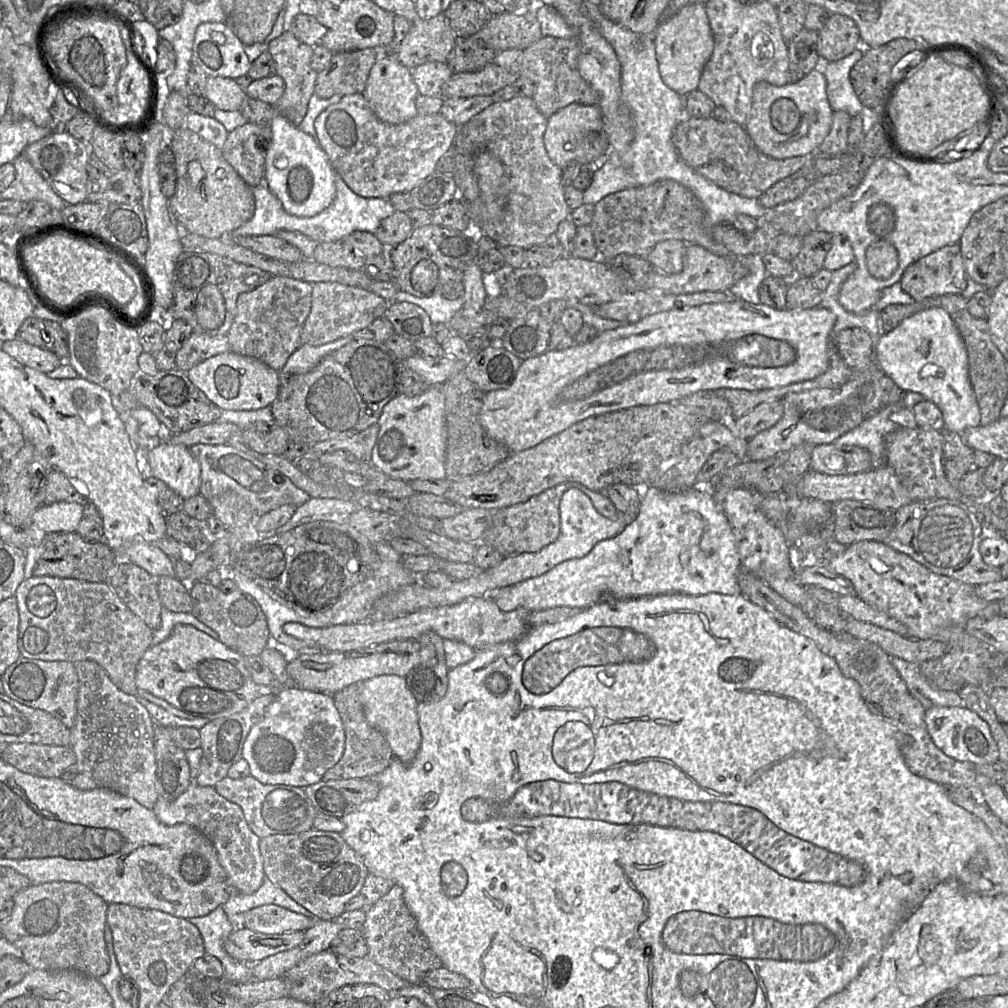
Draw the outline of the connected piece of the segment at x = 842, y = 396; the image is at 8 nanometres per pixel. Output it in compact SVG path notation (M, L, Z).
M861 328L840 331L836 334L836 348L851 369L848 381L836 388L815 389L784 396L781 419L748 441L747 460L761 461L779 453L788 453L803 444L833 443L883 407L902 403L904 391L875 361L872 338L867 331Z

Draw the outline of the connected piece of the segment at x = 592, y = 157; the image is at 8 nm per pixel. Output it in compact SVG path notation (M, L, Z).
M571 103L548 118L544 146L550 160L562 168L570 161L596 165L609 154L609 141L598 105Z

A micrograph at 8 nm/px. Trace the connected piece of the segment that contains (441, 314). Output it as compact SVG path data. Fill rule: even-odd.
M398 290L394 296L396 302L410 302L423 308L433 323L449 324L454 315L463 307L464 296L456 300L448 300L440 294L427 298L420 298L407 292Z

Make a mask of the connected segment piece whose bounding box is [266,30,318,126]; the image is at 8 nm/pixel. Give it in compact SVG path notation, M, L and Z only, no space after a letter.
M289 30L270 41L267 52L274 62L274 73L279 75L285 85L285 90L274 105L276 114L285 117L293 125L298 126L306 115L308 103L314 94L317 72L311 67L313 47L299 41Z

